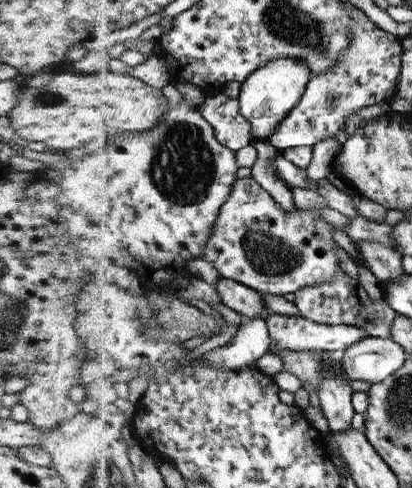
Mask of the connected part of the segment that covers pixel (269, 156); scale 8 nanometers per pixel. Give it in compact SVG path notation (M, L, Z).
M256 134L251 144L259 148L259 161L253 167L253 177L259 180L271 194L276 196L276 200L282 203L287 211L297 211L292 186L278 174L277 167L273 165L273 162L275 162L274 156L277 156L277 148L270 138L259 137Z

